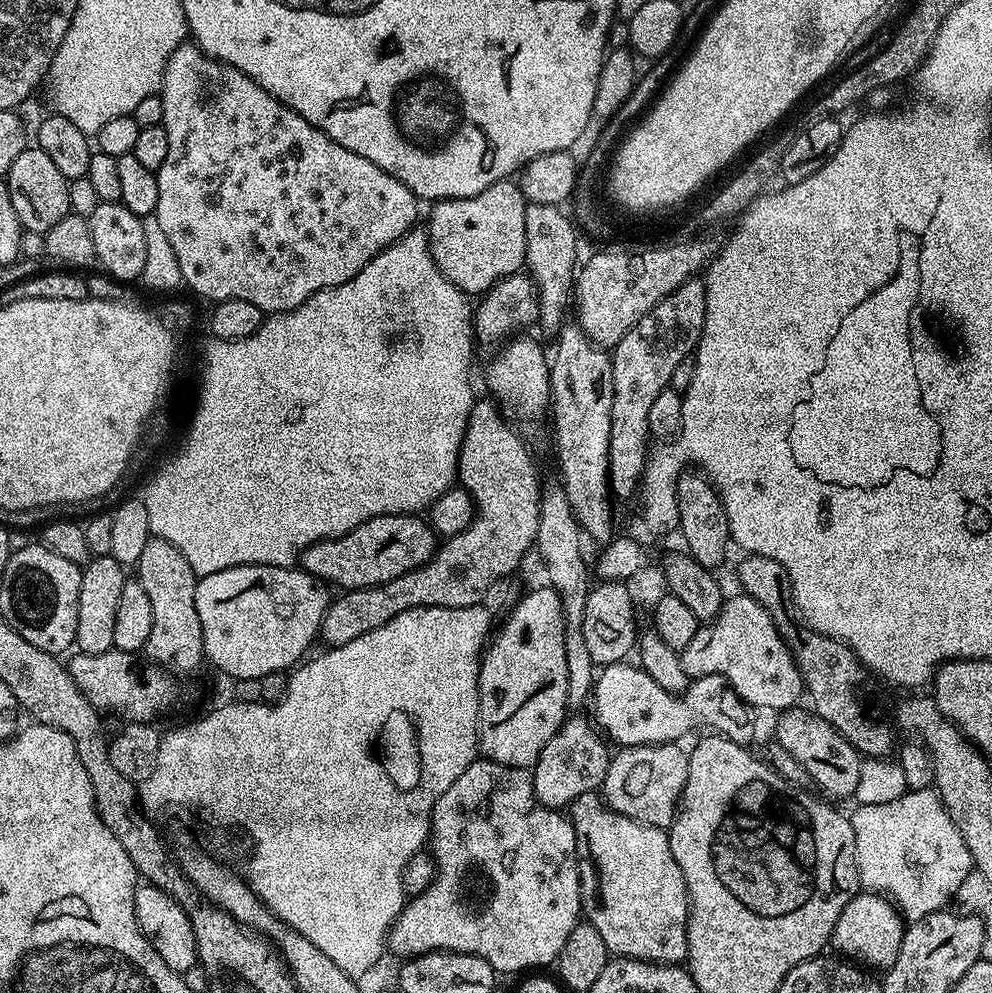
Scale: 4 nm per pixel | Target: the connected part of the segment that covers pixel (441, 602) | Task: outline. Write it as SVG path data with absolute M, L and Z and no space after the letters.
M485 398L485 400L477 399L472 405L472 413L468 419L468 425L466 426L466 434L464 435L464 441L460 447L460 460L456 464L456 474L458 477L459 487L465 488L465 490L471 494L472 502L474 505L474 515L472 521L466 526L466 530L462 530L456 536L447 537L437 547L436 552L430 557L425 564L420 568L410 570L406 574L402 574L398 578L394 578L390 582L385 584L379 584L378 586L370 586L369 588L354 588L351 590L344 590L339 593L340 597L333 599L329 603L326 614L322 618L322 626L320 627L319 639L325 640L329 649L340 648L346 642L354 642L354 638L362 638L362 634L366 634L370 630L378 630L378 626L386 626L386 622L390 622L390 618L394 618L398 614L402 614L406 610L411 608L465 608L466 606L474 606L481 603L485 598L484 595L495 586L496 580L500 580L503 576L508 576L520 563L524 560L524 555L527 552L533 551L536 535L538 534L538 510L540 509L540 490L542 487L542 479L540 480L540 472L536 469L536 460L532 457L532 452L527 448L525 437L521 436L519 431L506 419L503 411L491 399Z

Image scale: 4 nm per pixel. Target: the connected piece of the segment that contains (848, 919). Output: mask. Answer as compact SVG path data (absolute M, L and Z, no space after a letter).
M860 892L852 897L838 916L838 922L835 923L834 934L831 938L833 949L836 948L843 957L866 965L867 967L880 968L887 970L898 956L898 950L901 949L901 940L904 937L905 923L899 913L899 909L885 896L879 893Z

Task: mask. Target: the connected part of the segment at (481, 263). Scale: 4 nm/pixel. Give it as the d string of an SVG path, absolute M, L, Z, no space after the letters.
M515 179L494 182L482 190L482 194L470 198L437 200L431 208L426 223L428 249L438 270L442 270L458 290L466 294L484 294L500 280L525 267L526 201Z

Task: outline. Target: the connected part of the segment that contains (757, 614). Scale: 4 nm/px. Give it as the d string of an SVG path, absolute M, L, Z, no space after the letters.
M737 594L733 600L732 597L725 599L719 614L713 620L701 623L694 638L690 638L690 642L682 649L680 661L689 678L709 676L710 674L725 676L734 686L736 693L753 709L787 710L794 708L801 703L806 692L804 679L794 662L792 651L786 646L782 634L778 634L768 611L753 596Z

